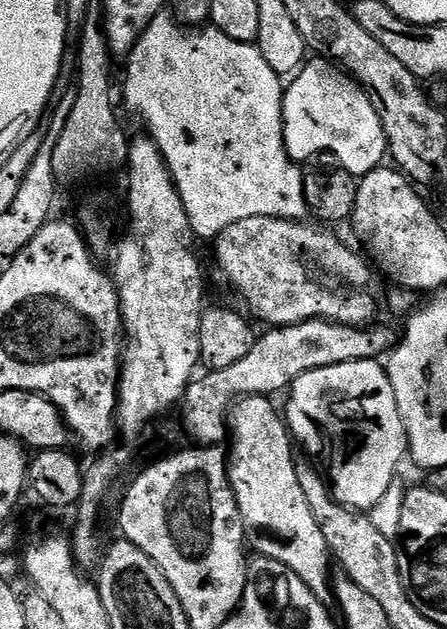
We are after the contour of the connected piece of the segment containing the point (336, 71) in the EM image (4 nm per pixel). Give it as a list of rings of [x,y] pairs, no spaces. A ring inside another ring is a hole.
[[[310,59],[288,81],[281,105],[285,149],[294,162],[330,152],[341,163],[338,165],[354,178],[382,167],[384,160],[381,159],[386,159],[387,145],[379,114],[375,114],[375,106],[371,106],[365,89],[334,61]]]

